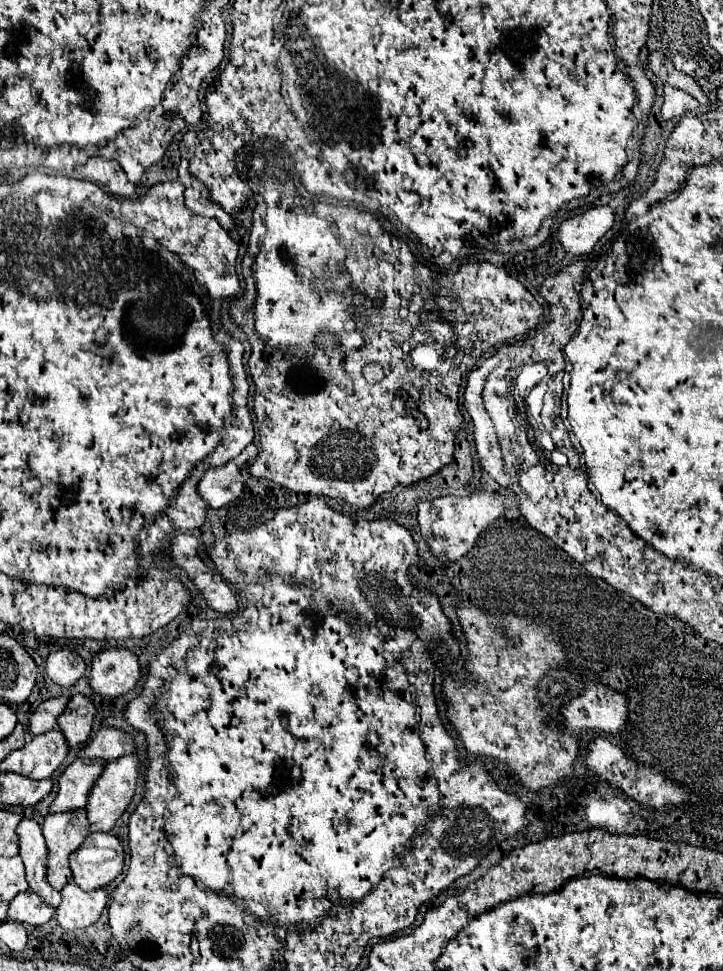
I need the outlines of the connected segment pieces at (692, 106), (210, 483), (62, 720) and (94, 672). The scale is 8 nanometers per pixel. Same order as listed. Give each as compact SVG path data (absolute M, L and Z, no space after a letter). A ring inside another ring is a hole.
M666 85L664 87L664 105L662 105L662 117L664 119L676 119L676 117L684 117L686 113L692 113L700 107L700 103L688 95L682 93L676 87Z
M248 445L238 457L228 461L224 467L210 469L198 483L198 493L200 497L212 507L220 509L238 497L244 495L246 485L242 479L242 465L248 463L248 459L254 459L258 449L254 445Z
M78 693L70 699L66 711L58 717L58 727L66 735L70 747L88 741L94 717L96 717L96 705L90 697Z
M106 649L94 655L88 679L96 693L118 697L136 687L140 681L140 665L128 649Z

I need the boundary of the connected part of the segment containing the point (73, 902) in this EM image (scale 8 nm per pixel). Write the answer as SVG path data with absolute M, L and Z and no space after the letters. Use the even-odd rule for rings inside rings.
M74 881L66 883L60 893L62 903L56 909L56 919L64 929L84 929L94 925L108 903L106 889L84 891Z

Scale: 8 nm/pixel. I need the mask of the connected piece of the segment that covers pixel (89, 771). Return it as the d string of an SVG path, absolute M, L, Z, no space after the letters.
M76 759L60 777L60 789L58 797L50 805L50 813L58 811L70 811L84 807L88 803L88 789L96 783L96 777L100 777L100 771L104 771L104 765L108 761L92 761L92 759Z

